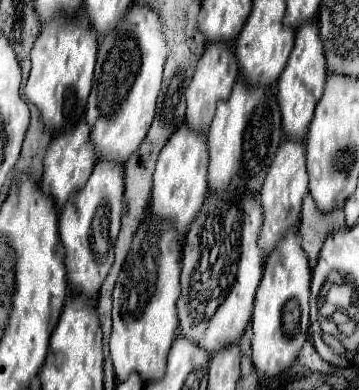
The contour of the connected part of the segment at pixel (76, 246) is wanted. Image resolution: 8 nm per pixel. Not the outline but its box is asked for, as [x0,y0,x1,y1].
[60,160,124,298]

